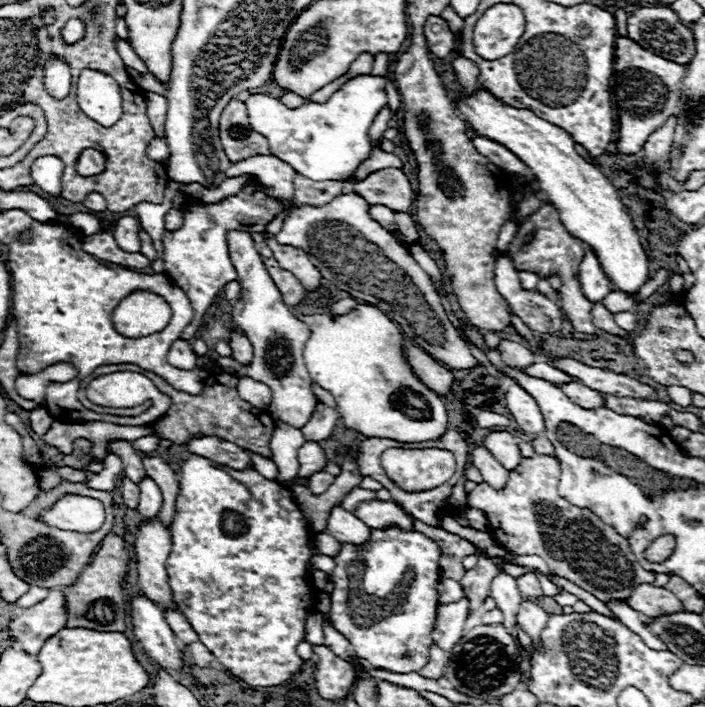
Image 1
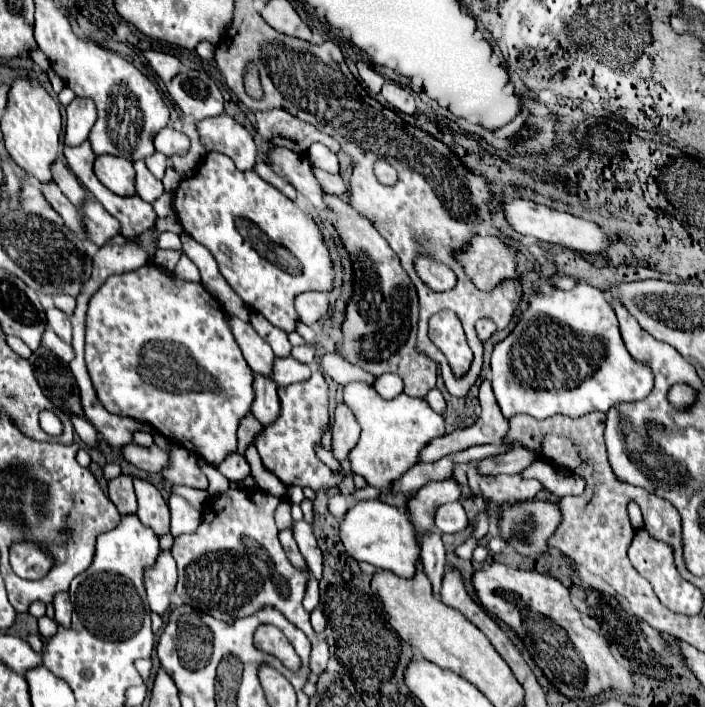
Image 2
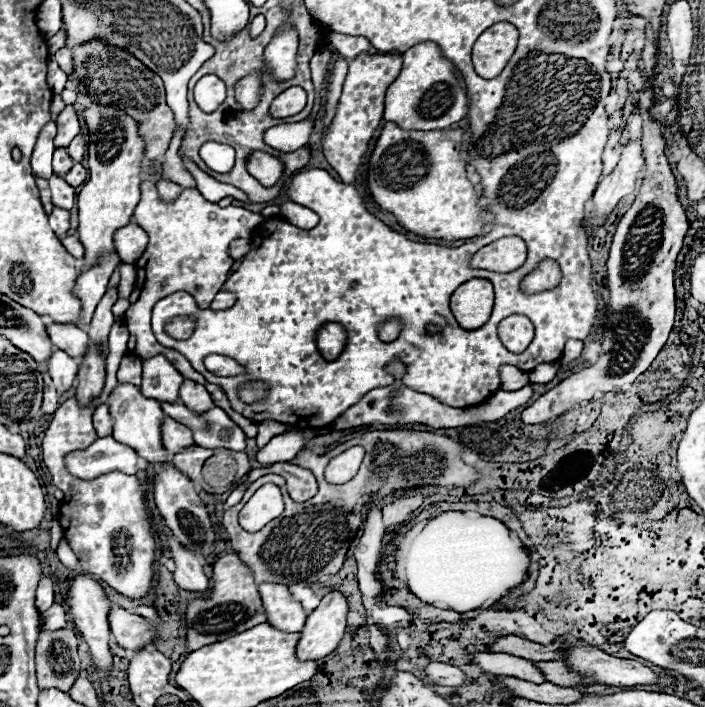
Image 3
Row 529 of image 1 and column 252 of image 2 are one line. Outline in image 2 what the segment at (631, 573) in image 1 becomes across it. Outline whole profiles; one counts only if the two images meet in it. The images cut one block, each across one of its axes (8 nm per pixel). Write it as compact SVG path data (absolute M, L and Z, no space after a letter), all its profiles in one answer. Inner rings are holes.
M230 488L220 496L210 496L198 530L174 538L172 556L178 564L176 594L184 604L218 620L244 618L266 604L276 606L292 624L306 632L312 642L310 668L314 674L322 674L330 652L325 636L312 630L310 614L302 606L308 574L286 560L278 542L274 512L282 500L260 488Z

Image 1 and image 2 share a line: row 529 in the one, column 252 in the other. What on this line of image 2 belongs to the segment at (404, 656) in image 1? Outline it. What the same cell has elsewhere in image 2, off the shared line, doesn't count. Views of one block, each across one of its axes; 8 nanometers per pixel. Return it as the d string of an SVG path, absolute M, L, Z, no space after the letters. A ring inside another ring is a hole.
M142 266L134 272L126 272L120 276L110 276L106 280L106 284L92 296L90 300L90 308L88 308L88 318L86 318L86 366L96 390L98 400L102 402L102 406L118 416L132 416L138 418L142 422L148 422L156 432L160 432L162 436L166 436L170 442L190 450L192 454L208 460L210 464L218 466L224 456L232 450L236 450L236 428L240 418L250 412L250 404L254 400L254 390L252 390L252 370L246 364L232 332L230 326L226 322L226 314L224 308L220 306L220 302L206 292L206 288L202 284L194 284L194 282L184 282L180 278L176 278L174 274L166 274L156 266Z

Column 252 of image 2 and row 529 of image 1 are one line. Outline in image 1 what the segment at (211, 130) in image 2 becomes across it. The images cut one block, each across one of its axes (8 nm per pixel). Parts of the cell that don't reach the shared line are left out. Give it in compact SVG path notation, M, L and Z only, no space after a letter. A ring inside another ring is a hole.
M146 520L134 540L136 560L138 560L138 582L142 592L162 610L178 610L172 598L172 588L168 584L166 560L170 556L172 540L170 530L166 530L160 520Z

